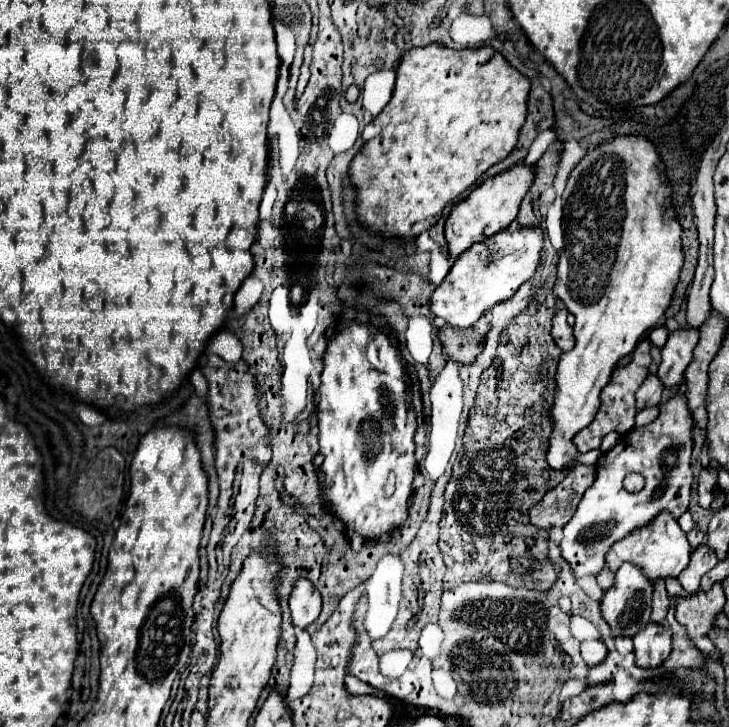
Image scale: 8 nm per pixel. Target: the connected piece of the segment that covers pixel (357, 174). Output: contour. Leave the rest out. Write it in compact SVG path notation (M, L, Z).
M443 45L415 47L401 57L395 73L391 101L373 119L373 125L381 127L381 133L355 155L349 177L357 189L357 221L379 237L411 241L437 223L447 203L453 203L489 167L513 151L519 129L525 123L529 81L489 45L465 51L453 51Z

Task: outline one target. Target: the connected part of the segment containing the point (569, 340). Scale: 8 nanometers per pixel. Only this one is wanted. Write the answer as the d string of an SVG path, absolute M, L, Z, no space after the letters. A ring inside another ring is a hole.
M559 309L559 311L555 313L551 337L553 337L553 341L557 343L557 347L559 347L561 351L573 349L573 343L575 343L575 339L573 339L573 329L571 329L571 325L567 323L567 311L565 311L565 309Z

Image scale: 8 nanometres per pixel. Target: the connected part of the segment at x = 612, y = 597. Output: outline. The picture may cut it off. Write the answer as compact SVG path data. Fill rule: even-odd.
M631 563L619 567L613 587L601 597L601 615L609 623L613 637L633 637L635 633L645 629L651 615L651 595L653 585L637 567L633 567Z

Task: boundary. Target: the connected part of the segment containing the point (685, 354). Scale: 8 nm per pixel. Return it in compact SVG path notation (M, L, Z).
M677 329L669 335L667 345L663 347L661 355L663 361L659 365L657 377L661 379L663 387L673 387L683 381L687 365L693 361L693 349L699 341L699 331L693 329Z

